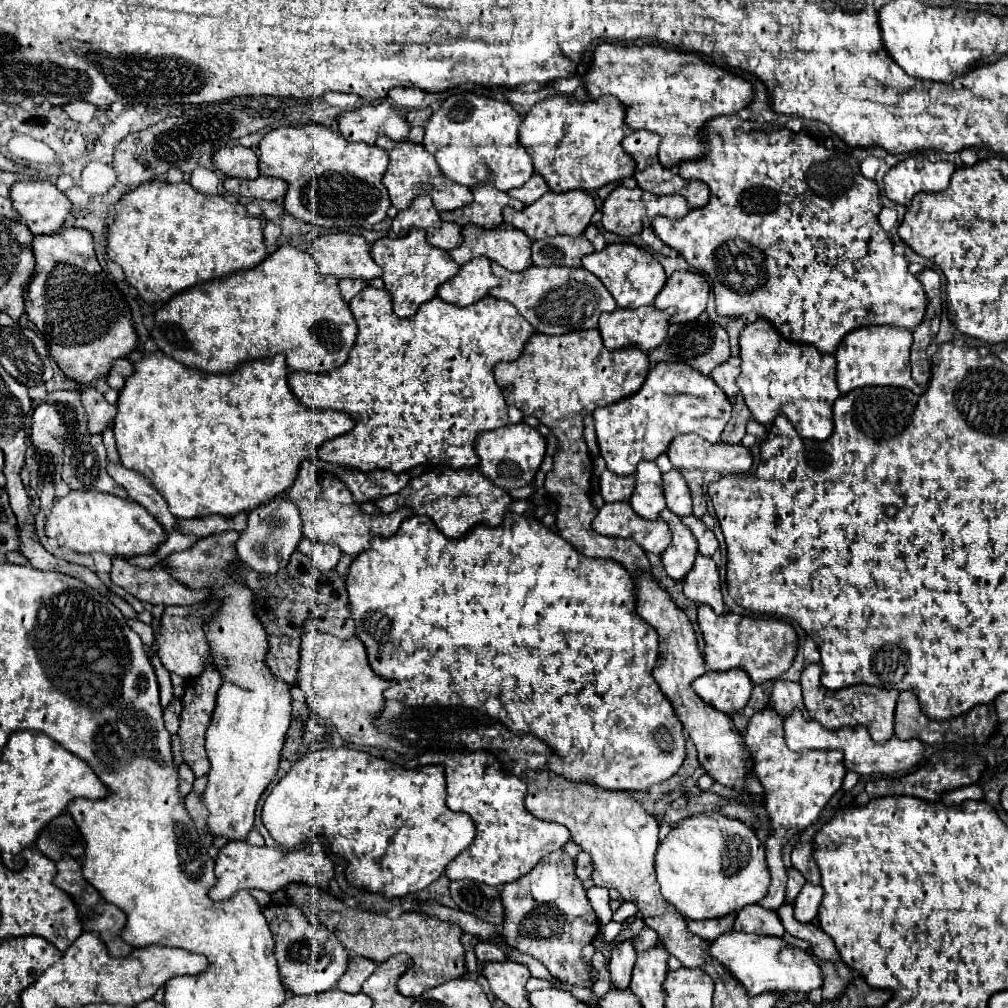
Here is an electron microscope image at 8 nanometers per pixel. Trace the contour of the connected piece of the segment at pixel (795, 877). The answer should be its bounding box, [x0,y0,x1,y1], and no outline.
[787,868,805,902]

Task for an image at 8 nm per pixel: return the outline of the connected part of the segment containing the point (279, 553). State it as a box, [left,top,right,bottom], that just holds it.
[237,496,303,574]

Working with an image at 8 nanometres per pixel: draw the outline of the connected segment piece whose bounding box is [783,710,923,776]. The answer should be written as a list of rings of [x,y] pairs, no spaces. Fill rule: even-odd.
[[[793,710],[787,718],[783,718],[783,736],[791,750],[841,750],[845,754],[845,768],[857,772],[859,776],[871,774],[901,774],[913,770],[923,758],[923,744],[919,740],[899,740],[893,736],[885,744],[877,744],[867,734],[865,726],[845,726],[843,730],[827,730],[815,720],[805,720],[799,710]]]

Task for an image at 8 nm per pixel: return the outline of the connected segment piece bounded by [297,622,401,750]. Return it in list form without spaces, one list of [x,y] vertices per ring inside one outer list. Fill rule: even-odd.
[[[313,622],[305,624],[297,686],[305,692],[309,708],[321,718],[331,720],[345,742],[383,750],[397,750],[401,746],[397,738],[389,738],[377,732],[373,722],[373,716],[383,708],[385,700],[383,692],[391,684],[393,682],[379,678],[369,668],[365,646],[359,642],[359,638],[351,636],[347,640],[341,640],[335,638],[333,634],[319,632],[319,628],[315,628]],[[355,668],[365,668],[365,670],[355,670]]]

